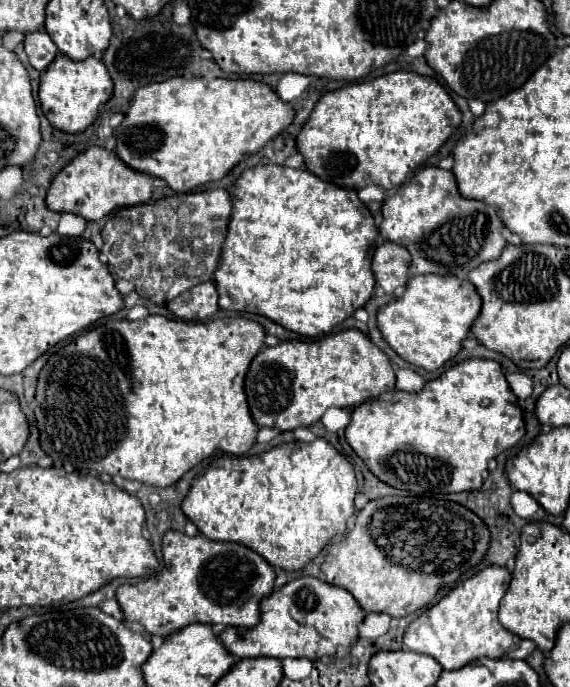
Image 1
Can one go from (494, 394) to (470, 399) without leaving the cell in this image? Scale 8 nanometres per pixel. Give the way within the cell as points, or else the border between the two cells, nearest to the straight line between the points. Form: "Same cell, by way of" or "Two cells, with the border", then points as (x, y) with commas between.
Same cell, by way of (480, 391)

